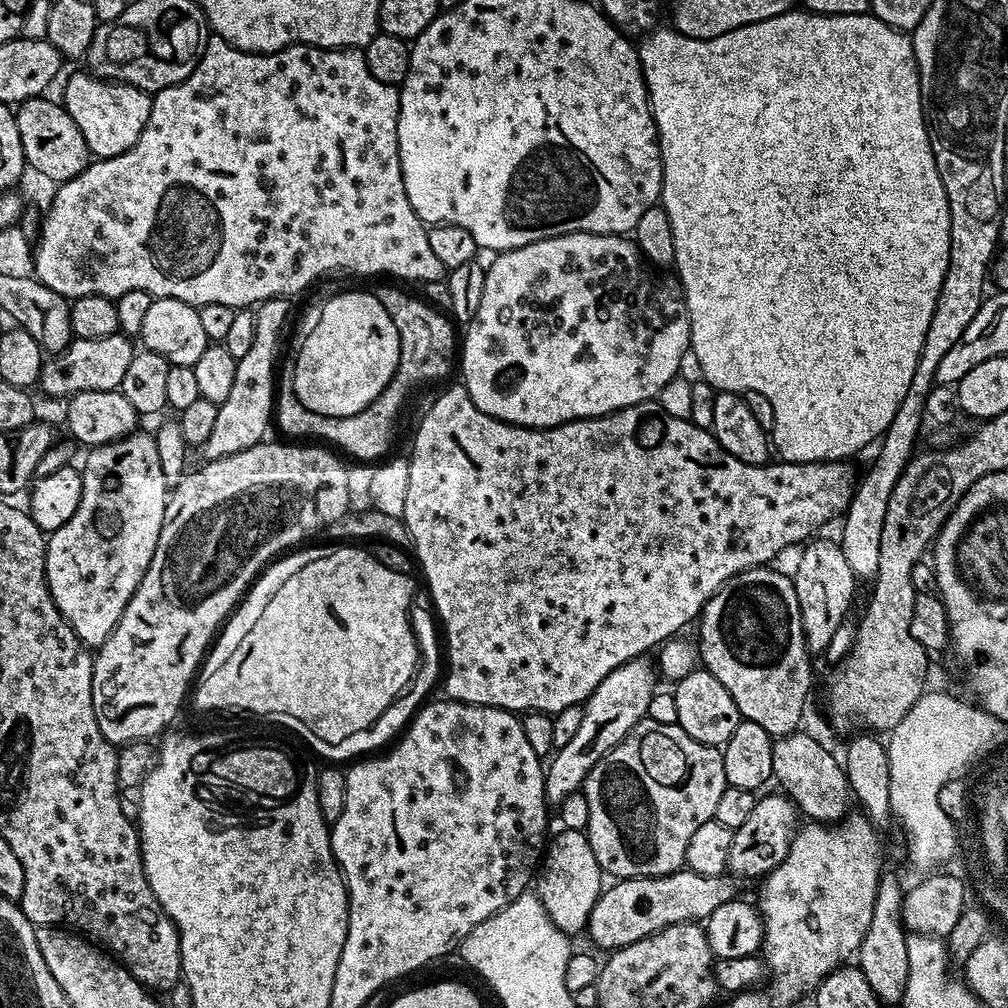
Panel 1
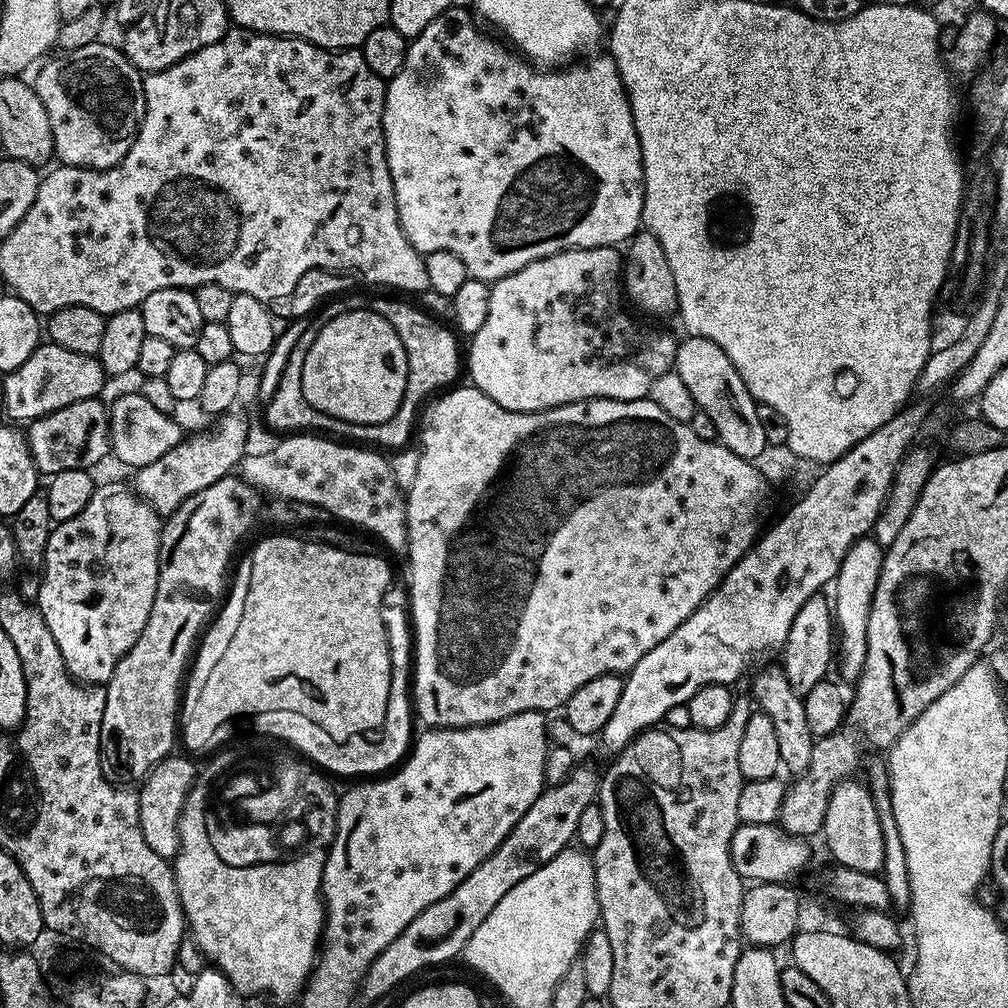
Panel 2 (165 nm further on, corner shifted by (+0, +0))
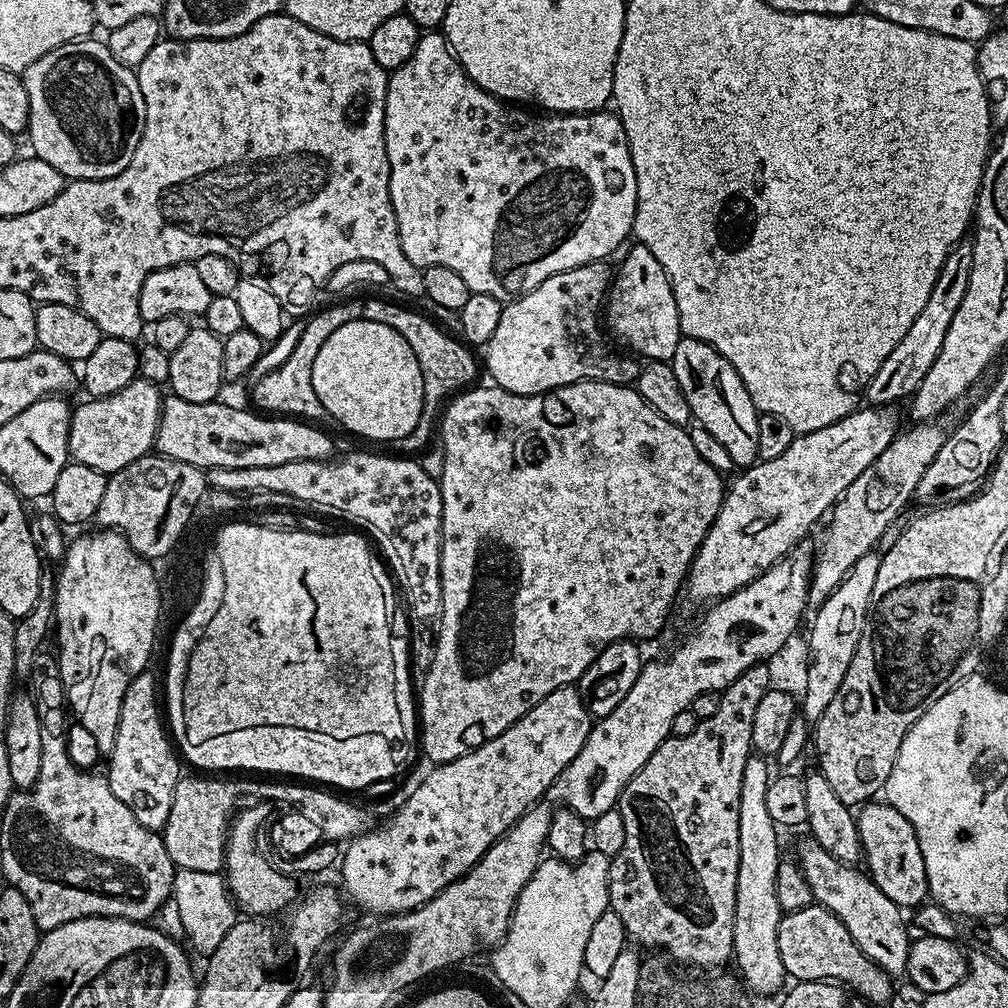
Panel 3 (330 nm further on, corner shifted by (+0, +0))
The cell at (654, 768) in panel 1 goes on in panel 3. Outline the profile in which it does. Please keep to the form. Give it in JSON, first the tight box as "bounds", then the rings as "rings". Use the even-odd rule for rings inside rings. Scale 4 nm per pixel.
{"bounds":[608,667,770,969],"rings":[[[759,667],[747,668],[738,679],[723,689],[720,704],[716,713],[706,720],[697,723],[696,728],[685,736],[671,735],[650,754],[646,766],[630,778],[630,782],[622,790],[618,801],[618,810],[622,814],[622,822],[626,822],[626,842],[620,853],[611,861],[608,870],[608,902],[611,911],[618,914],[625,933],[632,936],[644,947],[644,950],[659,950],[668,953],[677,965],[693,964],[696,968],[719,969],[719,964],[729,962],[733,955],[732,927],[734,926],[734,906],[736,905],[736,887],[738,886],[738,870],[740,869],[740,843],[738,842],[738,810],[740,809],[740,791],[742,790],[742,774],[753,747],[751,726],[754,712],[765,694],[770,689],[768,673]]]}

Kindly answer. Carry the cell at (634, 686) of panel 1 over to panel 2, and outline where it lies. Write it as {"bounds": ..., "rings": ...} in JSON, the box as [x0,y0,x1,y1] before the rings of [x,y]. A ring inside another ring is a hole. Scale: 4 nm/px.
{"bounds":[359,766,599,1004],"rings":[[[583,766],[573,768],[560,784],[545,787],[530,810],[518,818],[512,833],[457,888],[450,890],[446,898],[438,898],[438,902],[426,906],[426,910],[422,910],[422,914],[418,914],[418,918],[414,918],[414,922],[410,922],[410,926],[406,926],[406,930],[402,930],[402,934],[398,934],[398,938],[378,954],[378,958],[374,958],[366,970],[364,981],[360,983],[359,1003],[372,1004],[403,980],[410,979],[415,972],[459,957],[474,930],[486,922],[490,910],[494,910],[494,906],[498,906],[498,902],[502,902],[502,898],[506,898],[522,878],[530,878],[534,870],[546,866],[546,862],[575,841],[578,822],[586,806],[597,803],[599,790],[598,772]]]}

